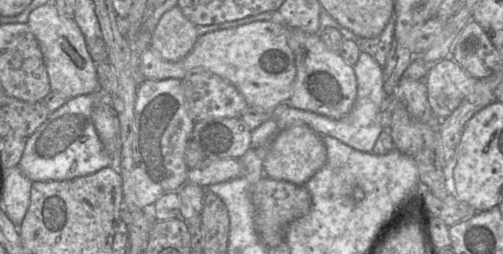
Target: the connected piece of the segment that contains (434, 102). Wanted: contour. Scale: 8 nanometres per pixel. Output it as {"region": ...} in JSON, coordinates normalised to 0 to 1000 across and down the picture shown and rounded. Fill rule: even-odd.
{"region":[[[899,228],[863,248],[845,303],[851,402],[863,457],[883,469],[897,453],[946,315]]]}

